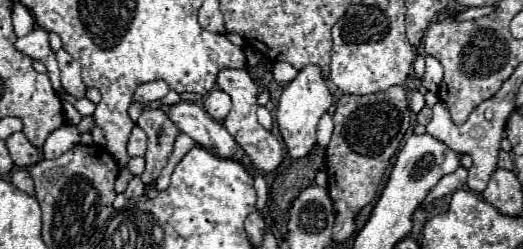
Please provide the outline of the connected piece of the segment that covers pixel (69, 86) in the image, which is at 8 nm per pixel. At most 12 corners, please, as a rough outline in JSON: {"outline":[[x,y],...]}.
{"outline":[[65,50],[57,52],[63,88],[85,96],[81,64]]}

